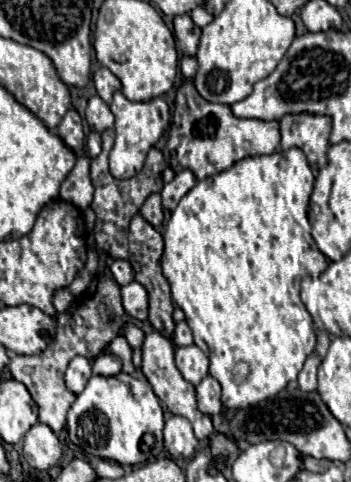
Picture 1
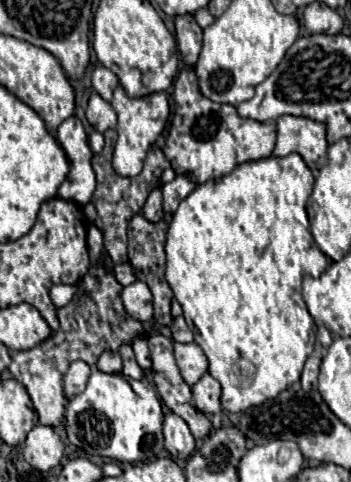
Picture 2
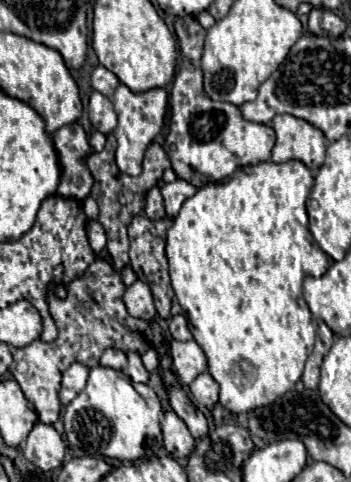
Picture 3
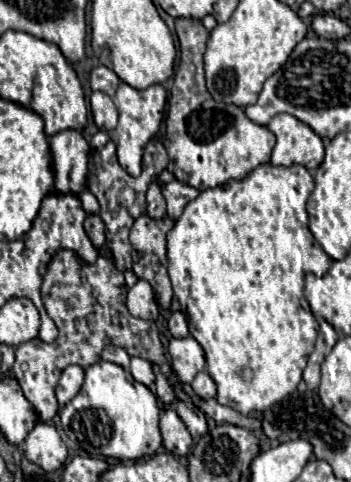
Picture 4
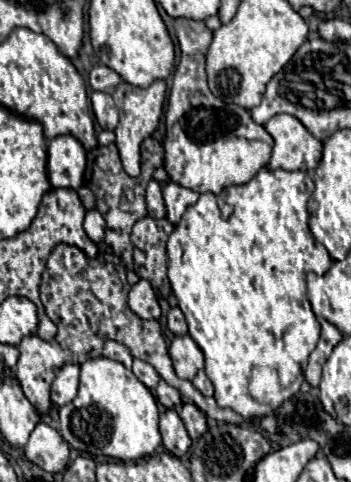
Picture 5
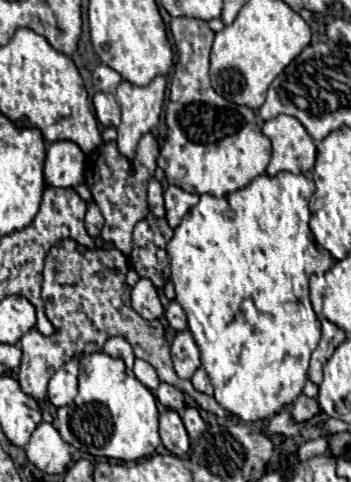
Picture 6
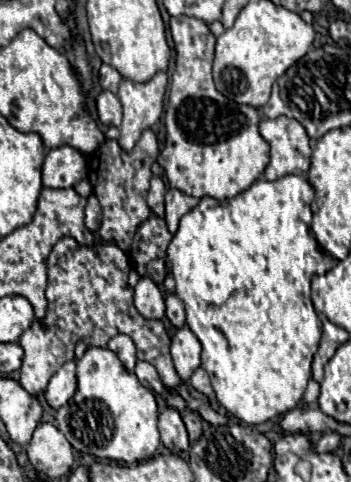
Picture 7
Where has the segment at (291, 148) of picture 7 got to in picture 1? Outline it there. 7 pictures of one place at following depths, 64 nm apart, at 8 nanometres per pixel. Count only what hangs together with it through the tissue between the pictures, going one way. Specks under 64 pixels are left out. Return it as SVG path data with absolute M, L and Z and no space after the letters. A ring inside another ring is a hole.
M288 114L280 120L282 130L282 150L288 150L292 146L300 148L308 156L308 164L314 174L318 174L326 160L328 152L328 138L330 138L332 118L322 114Z

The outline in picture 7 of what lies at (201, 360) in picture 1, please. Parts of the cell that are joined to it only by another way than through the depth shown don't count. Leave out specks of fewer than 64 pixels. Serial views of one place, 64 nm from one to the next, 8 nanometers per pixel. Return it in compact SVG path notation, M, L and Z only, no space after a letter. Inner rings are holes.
M188 326L176 330L170 352L172 352L176 372L184 382L188 382L192 372L200 366L200 350L202 350L202 346Z

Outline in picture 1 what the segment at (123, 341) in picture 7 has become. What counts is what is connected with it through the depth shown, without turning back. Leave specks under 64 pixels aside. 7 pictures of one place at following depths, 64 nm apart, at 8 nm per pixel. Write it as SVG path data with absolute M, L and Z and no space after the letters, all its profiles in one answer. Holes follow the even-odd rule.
M102 354L92 362L92 372L98 376L116 376L122 370L122 362L114 354Z

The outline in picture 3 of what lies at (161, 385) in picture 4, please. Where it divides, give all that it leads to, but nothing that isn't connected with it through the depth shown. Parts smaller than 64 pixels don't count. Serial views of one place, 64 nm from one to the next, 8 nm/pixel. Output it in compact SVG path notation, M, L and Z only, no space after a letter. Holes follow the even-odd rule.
M148 348L144 354L140 354L140 358L142 358L142 364L146 366L148 372L158 372L160 364L158 364L158 356L156 356L154 348Z

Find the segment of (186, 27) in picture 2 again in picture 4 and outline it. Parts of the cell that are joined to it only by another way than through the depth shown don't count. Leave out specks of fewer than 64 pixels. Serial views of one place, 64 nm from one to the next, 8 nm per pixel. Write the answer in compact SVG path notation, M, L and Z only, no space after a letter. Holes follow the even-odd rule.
M176 18L176 36L180 42L180 66L174 76L174 86L172 86L172 96L168 102L168 118L166 118L166 150L168 150L168 170L176 176L176 180L196 188L216 188L216 184L224 184L224 180L232 180L236 176L244 176L244 172L250 172L256 168L256 164L270 162L272 148L276 144L276 136L260 124L254 124L244 116L244 110L236 104L224 104L212 100L210 92L206 90L204 84L204 52L206 52L206 42L208 42L208 30L200 24L200 20L194 18Z

